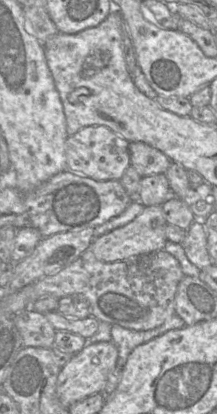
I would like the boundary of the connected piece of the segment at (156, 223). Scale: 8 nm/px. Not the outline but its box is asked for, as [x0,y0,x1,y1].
[89,205,168,262]

